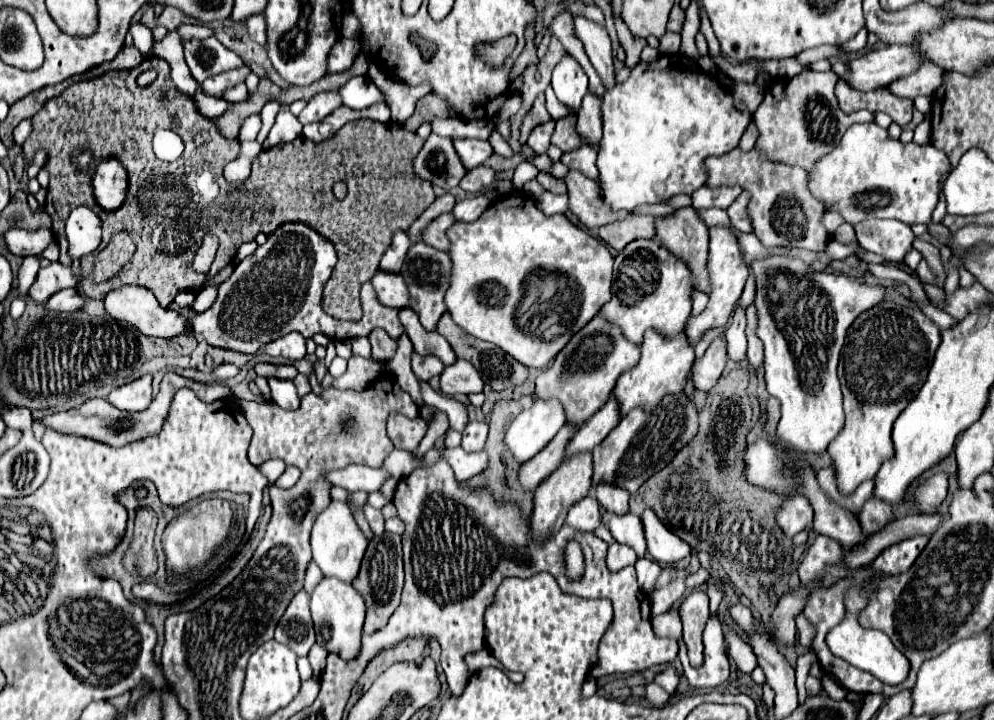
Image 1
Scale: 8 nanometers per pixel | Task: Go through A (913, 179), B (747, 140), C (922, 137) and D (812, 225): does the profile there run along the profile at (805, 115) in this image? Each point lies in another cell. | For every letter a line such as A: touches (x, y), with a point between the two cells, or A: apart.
A: touches (839, 142)
B: touches (758, 132)
C: apart
D: touches (780, 162)

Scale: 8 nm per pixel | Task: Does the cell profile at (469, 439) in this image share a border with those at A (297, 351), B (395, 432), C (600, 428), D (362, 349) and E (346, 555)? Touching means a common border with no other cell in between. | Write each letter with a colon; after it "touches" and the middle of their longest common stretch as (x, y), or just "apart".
A: apart
B: apart
C: apart
D: apart
E: apart

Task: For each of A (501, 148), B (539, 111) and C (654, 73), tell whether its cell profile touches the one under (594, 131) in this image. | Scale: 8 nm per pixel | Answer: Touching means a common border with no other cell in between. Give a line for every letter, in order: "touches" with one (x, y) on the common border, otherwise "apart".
A: apart
B: apart
C: touches (601, 123)

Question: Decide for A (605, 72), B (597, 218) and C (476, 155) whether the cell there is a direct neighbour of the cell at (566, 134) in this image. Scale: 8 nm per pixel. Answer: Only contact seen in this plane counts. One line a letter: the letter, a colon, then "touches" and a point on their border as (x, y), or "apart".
A: apart
B: apart
C: apart

